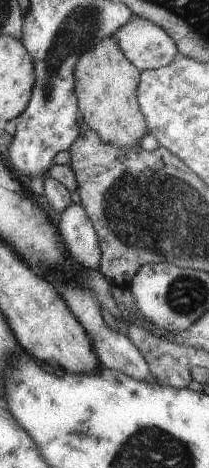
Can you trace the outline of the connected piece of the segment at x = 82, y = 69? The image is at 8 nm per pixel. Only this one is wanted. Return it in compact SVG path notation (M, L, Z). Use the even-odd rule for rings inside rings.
M114 37L101 39L93 49L87 49L75 65L75 93L78 109L84 117L85 127L99 135L105 143L115 147L139 147L147 134L145 116L141 113L137 99L137 87L142 72L123 55Z

